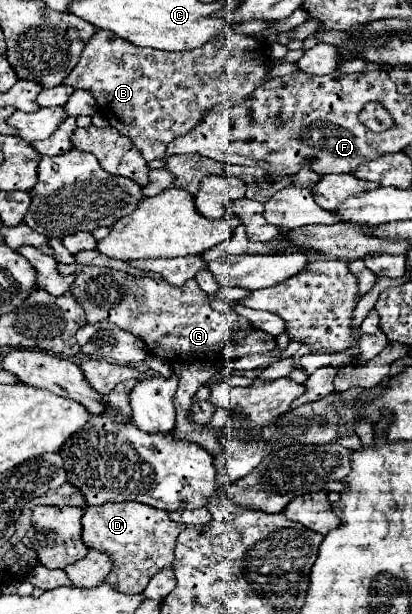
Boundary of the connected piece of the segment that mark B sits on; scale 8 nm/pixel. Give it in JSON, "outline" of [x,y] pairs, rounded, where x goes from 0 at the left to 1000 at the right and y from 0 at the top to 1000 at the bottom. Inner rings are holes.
{"outline":[[[235,50],[231,60],[206,73],[187,109],[158,125],[153,138],[177,145],[206,145],[226,155],[235,178],[250,191],[260,191],[265,204],[279,207],[294,220],[313,223],[333,246],[347,252],[352,262],[400,259],[405,233],[425,223],[459,217],[488,187],[522,174],[527,168],[580,171],[590,168],[648,122],[643,103],[653,96],[648,73],[638,64],[619,64],[609,57],[561,57],[551,64],[512,64],[483,80],[464,83],[386,83],[362,77],[328,77],[313,67],[294,67],[279,54]]]}

